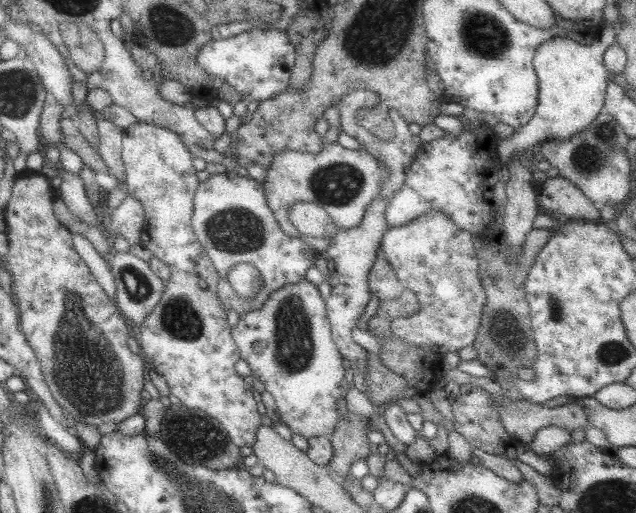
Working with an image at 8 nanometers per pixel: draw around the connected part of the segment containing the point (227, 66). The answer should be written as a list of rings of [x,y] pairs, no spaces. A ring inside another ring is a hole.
[[[250,27],[250,30],[244,30],[226,40],[211,38],[199,50],[195,62],[211,79],[232,86],[247,103],[251,100],[265,101],[289,86],[289,76],[295,62],[294,52],[285,30]]]

